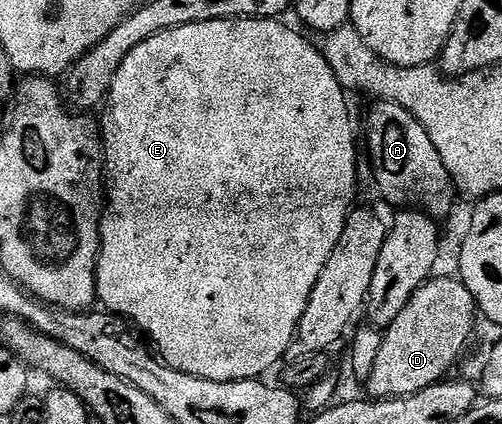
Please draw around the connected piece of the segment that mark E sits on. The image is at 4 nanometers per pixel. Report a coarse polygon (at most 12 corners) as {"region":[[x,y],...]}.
{"region":[[285,20],[128,51],[99,302],[166,364],[289,354],[358,193]]}

